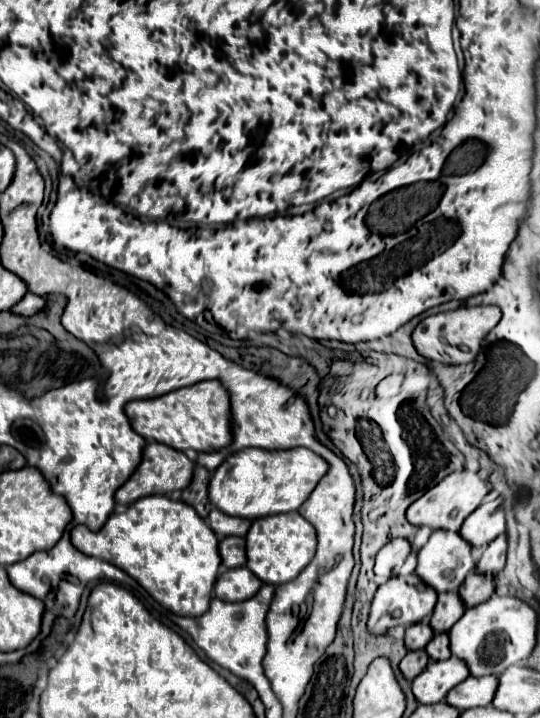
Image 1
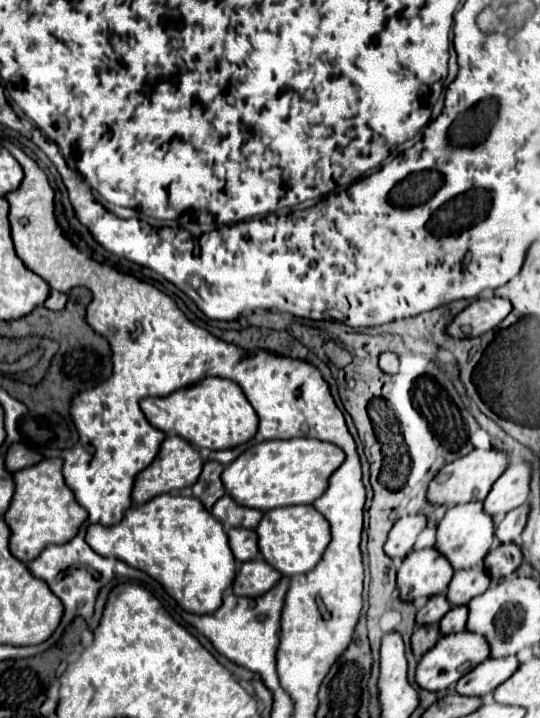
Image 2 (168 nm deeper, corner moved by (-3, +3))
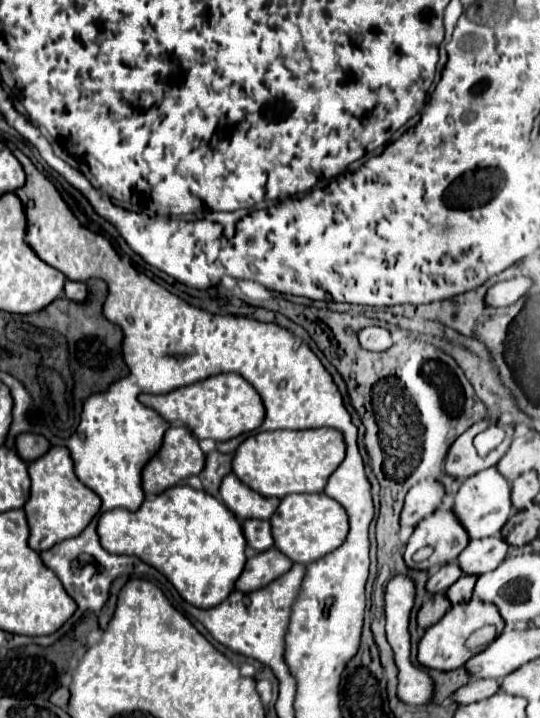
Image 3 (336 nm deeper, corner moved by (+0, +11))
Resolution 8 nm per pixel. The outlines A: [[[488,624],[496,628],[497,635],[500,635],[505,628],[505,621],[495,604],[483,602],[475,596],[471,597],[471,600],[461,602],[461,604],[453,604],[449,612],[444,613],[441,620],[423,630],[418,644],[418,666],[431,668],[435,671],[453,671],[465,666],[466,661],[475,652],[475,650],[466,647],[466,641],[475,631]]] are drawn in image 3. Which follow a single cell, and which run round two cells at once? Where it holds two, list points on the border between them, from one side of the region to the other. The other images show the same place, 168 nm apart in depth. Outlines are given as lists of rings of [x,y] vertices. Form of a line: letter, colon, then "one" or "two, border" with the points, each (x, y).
A: one

